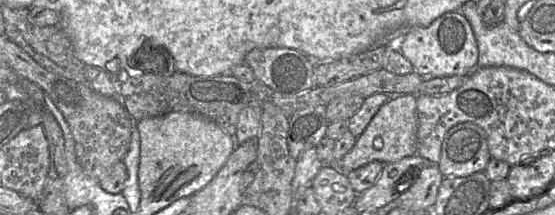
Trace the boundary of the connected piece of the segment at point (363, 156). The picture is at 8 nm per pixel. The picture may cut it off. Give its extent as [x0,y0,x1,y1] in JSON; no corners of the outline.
[330,94,418,176]

